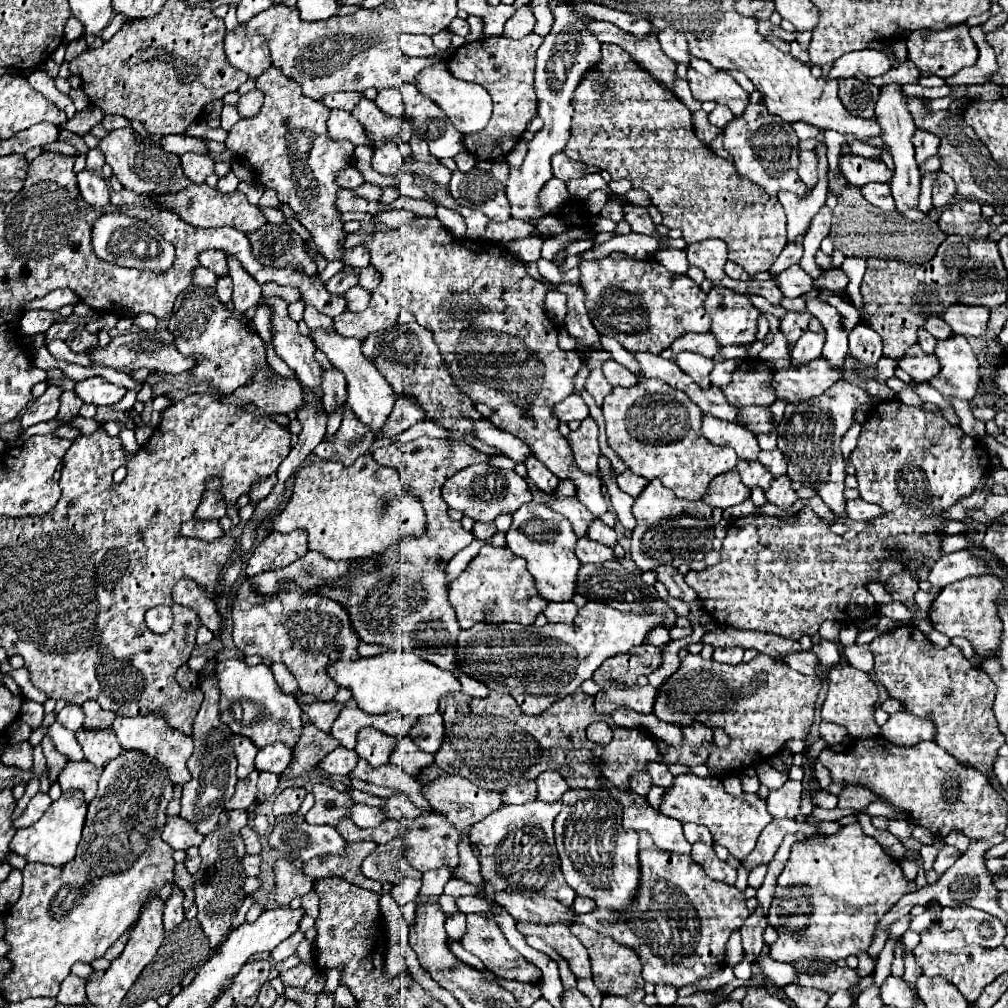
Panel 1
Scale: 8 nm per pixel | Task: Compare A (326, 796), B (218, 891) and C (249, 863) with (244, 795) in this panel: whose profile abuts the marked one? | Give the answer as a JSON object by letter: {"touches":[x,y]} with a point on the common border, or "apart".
{"A":"apart","B":{"touches":[235,808]},"C":"apart"}

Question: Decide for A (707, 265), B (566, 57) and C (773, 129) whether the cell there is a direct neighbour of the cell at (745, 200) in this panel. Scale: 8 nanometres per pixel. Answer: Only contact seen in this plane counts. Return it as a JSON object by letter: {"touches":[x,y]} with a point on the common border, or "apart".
{"A":{"touches":[714,238]},"B":{"touches":[573,95]},"C":{"touches":[752,182]}}

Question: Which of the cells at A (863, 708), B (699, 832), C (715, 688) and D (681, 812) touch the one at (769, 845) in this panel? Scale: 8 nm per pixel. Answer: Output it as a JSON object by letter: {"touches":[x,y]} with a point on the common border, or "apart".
{"A":"apart","B":"apart","C":"apart","D":{"touches":[757,840]}}

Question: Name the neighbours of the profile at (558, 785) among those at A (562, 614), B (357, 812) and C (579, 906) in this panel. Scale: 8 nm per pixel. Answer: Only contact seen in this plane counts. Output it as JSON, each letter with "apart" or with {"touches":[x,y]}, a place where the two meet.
{"A":"apart","B":"apart","C":"apart"}

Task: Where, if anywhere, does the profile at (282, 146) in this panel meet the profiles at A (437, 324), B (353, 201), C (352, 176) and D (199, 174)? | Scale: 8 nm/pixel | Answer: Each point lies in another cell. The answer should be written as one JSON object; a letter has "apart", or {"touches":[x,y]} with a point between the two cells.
{"A":{"touches":[368,253]},"B":{"touches":[336,203]},"C":{"touches":[336,175]},"D":"apart"}

